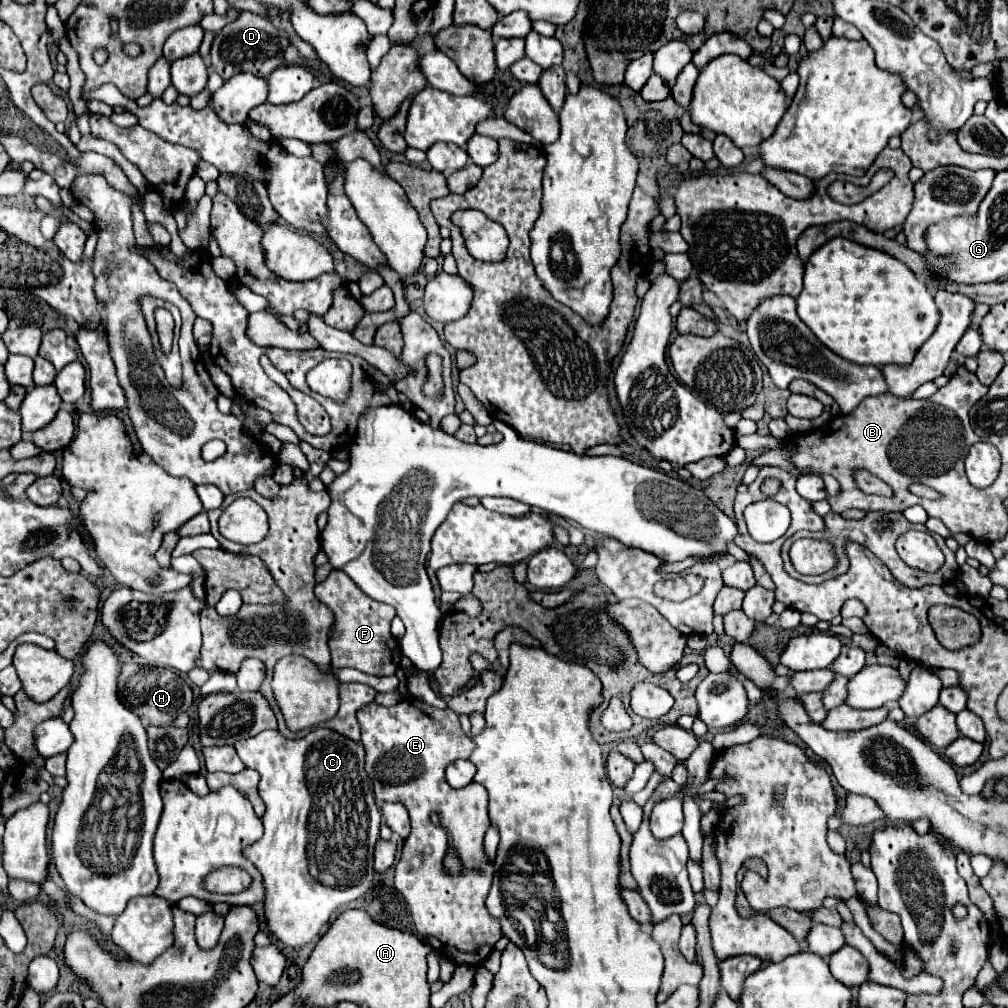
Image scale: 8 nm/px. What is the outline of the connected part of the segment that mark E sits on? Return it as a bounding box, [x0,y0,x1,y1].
[356,700,502,964]

